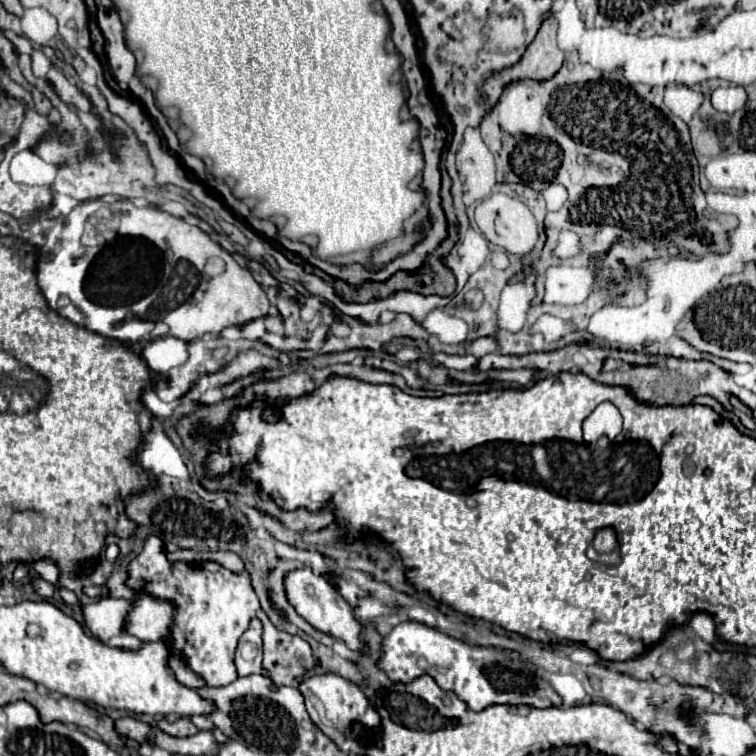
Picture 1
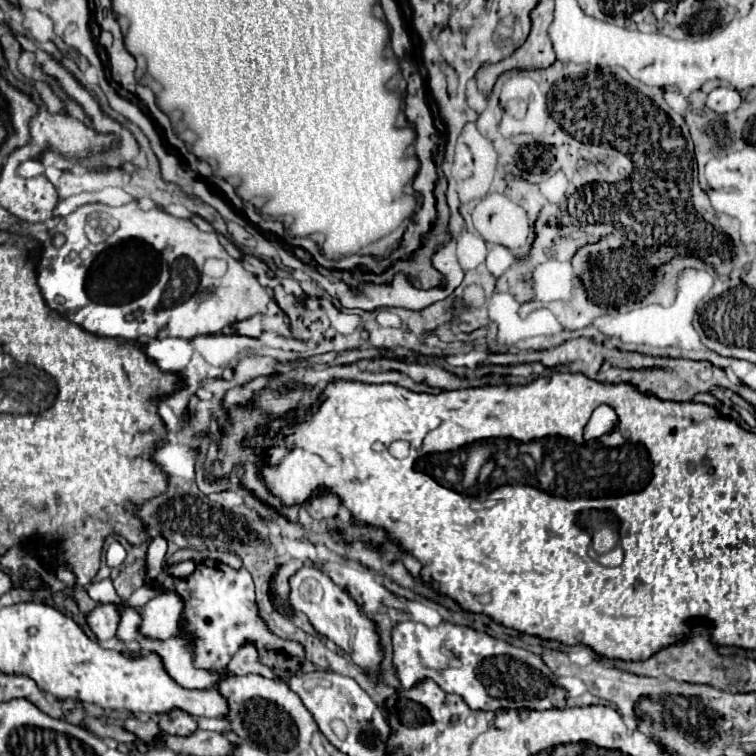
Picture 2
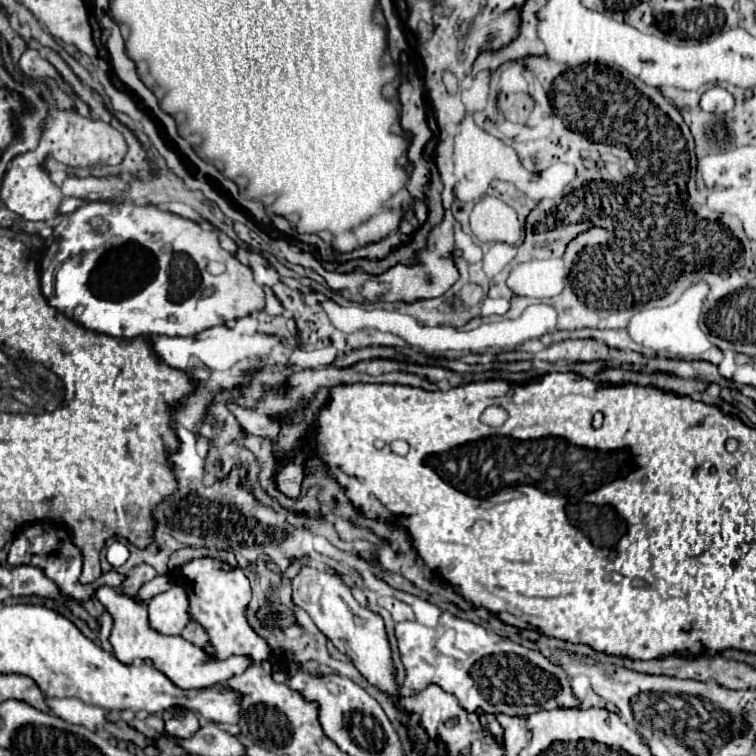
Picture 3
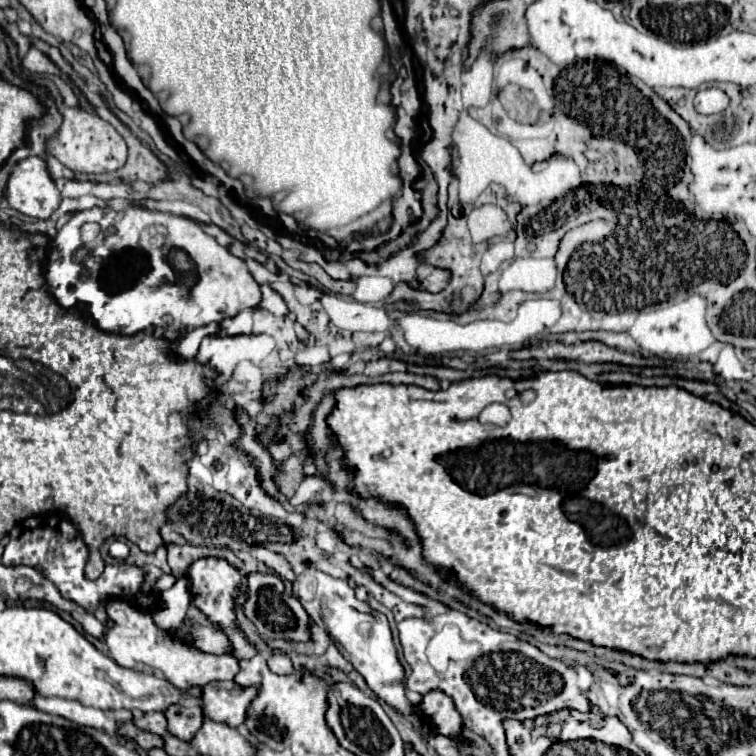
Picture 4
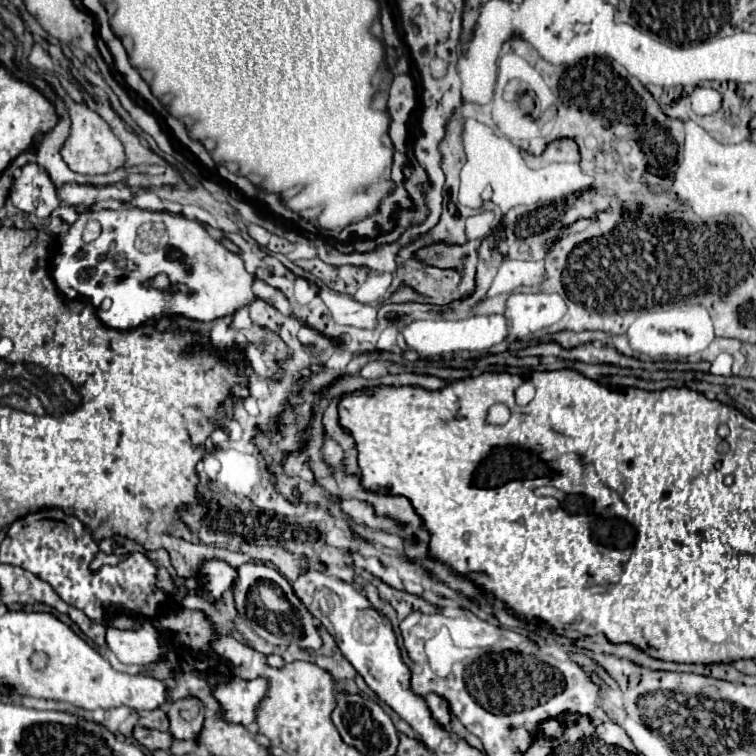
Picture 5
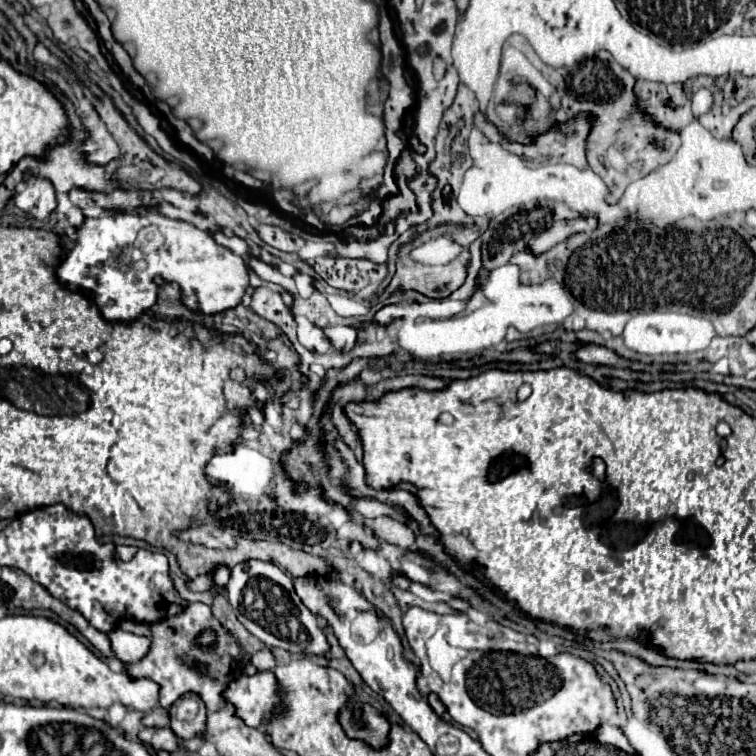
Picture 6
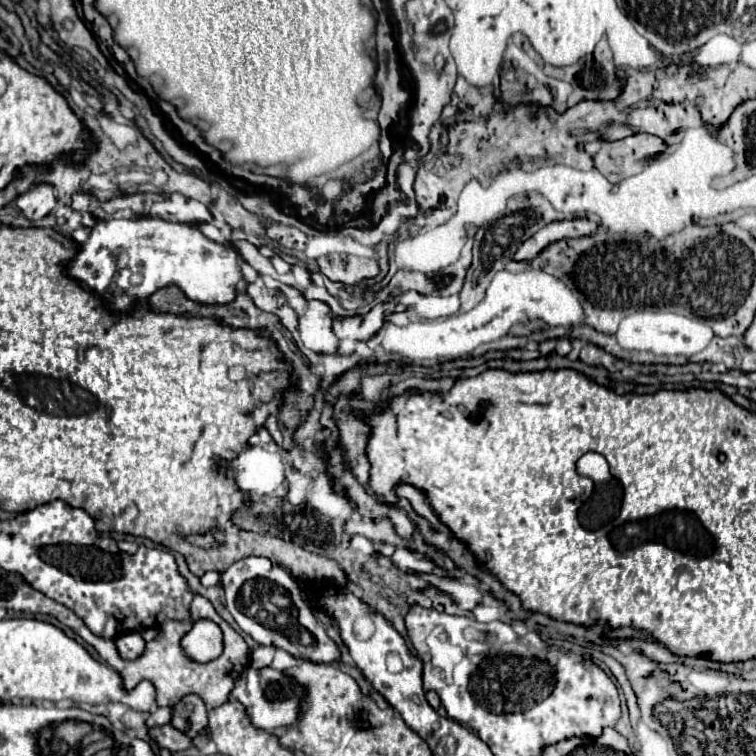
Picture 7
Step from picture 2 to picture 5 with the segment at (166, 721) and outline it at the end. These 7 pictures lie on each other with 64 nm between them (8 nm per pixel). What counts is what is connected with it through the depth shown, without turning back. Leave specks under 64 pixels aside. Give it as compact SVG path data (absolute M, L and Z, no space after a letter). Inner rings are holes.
M194 698L170 702L168 718L170 718L170 734L174 738L196 740L204 722L204 706L200 704L200 700Z

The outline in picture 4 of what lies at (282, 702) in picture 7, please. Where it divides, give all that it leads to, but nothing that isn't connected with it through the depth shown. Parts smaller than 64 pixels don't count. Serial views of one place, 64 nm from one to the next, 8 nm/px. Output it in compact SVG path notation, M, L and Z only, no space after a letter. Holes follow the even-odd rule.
M234 682L206 684L200 696L204 718L236 728L244 722L244 712L254 696L256 688L240 688Z

